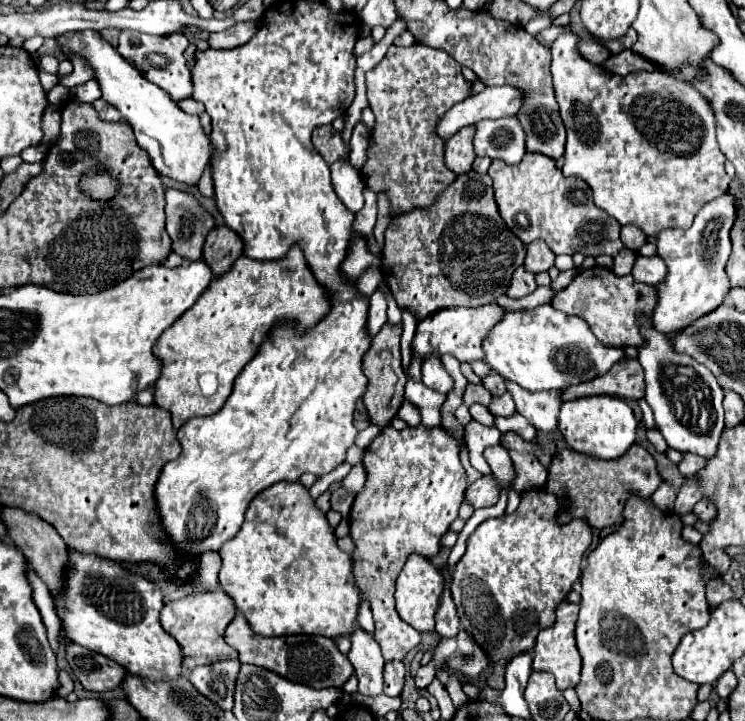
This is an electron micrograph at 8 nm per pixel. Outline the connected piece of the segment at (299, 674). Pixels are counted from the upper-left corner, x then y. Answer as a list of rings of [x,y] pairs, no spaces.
[[[241,612],[229,624],[225,640],[229,646],[237,648],[241,664],[261,666],[291,682],[307,684],[313,688],[327,688],[327,686],[341,688],[353,674],[351,662],[337,650],[333,640],[323,640],[323,636],[283,636],[283,638],[249,636],[249,624],[241,616]]]

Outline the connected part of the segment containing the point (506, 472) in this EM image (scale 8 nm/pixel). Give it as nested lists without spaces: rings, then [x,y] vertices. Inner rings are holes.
[[[489,446],[485,448],[485,460],[489,462],[491,472],[497,474],[501,486],[505,488],[513,480],[513,466],[511,466],[507,450],[501,446]]]

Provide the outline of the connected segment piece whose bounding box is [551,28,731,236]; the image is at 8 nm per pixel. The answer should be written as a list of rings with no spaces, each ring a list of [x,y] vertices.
[[[569,28],[565,30],[565,34],[561,34],[553,46],[551,46],[551,74],[553,74],[553,86],[555,86],[555,94],[557,94],[557,102],[561,106],[561,118],[563,124],[567,128],[567,144],[565,144],[565,164],[563,164],[563,174],[565,176],[579,176],[583,178],[591,190],[593,190],[593,200],[595,206],[605,210],[611,218],[615,218],[619,224],[635,224],[637,228],[641,228],[647,236],[657,236],[657,232],[665,230],[665,228],[689,228],[695,214],[703,208],[703,204],[707,204],[713,198],[719,198],[727,192],[729,186],[729,176],[725,172],[725,156],[719,150],[719,144],[715,140],[715,114],[711,110],[711,104],[701,96],[701,92],[691,86],[685,84],[681,80],[675,80],[671,76],[665,76],[661,72],[629,72],[627,76],[613,76],[611,72],[601,70],[595,64],[589,64],[587,60],[581,60],[581,56],[577,56],[577,34],[571,34]]]

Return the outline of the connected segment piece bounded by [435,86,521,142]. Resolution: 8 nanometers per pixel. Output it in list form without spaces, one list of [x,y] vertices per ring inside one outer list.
[[[485,88],[481,94],[469,96],[449,108],[445,116],[441,116],[435,132],[441,140],[447,142],[463,126],[473,126],[485,118],[515,116],[517,108],[521,108],[521,96],[517,96],[517,88]]]

